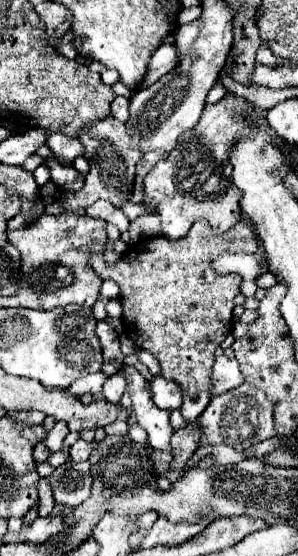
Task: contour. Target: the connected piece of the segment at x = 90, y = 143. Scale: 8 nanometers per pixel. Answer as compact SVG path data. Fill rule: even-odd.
M110 115L102 121L92 123L90 127L80 129L78 139L84 145L84 159L90 163L90 173L86 177L84 187L78 193L64 195L62 207L64 209L78 209L78 207L86 209L98 199L106 199L112 205L120 207L126 199L130 199L132 183L134 183L134 147L132 147L132 137L128 135L126 125Z

